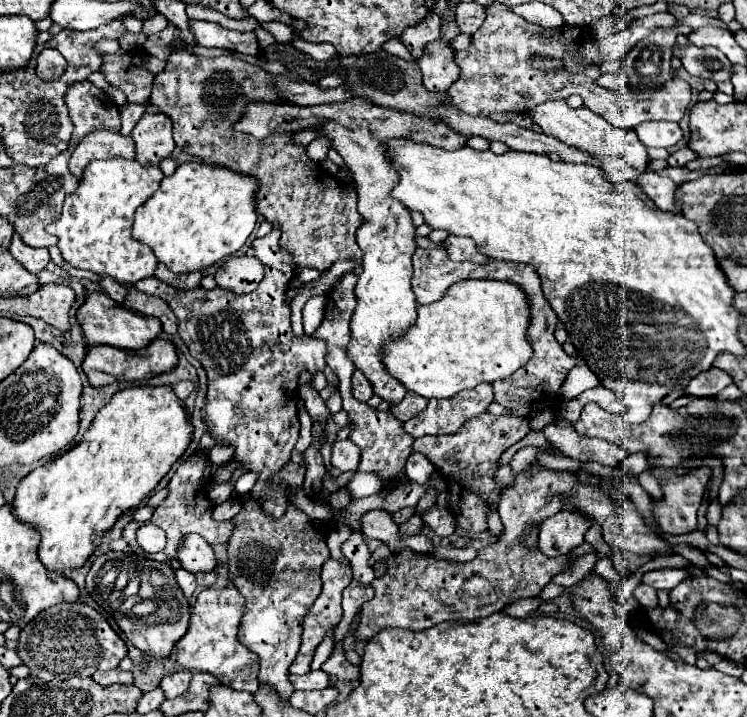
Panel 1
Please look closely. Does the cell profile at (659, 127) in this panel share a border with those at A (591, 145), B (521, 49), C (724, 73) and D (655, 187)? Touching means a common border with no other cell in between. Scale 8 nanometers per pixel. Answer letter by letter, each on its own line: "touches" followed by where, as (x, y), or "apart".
A: touches (639, 139)
B: touches (655, 120)
C: apart
D: apart

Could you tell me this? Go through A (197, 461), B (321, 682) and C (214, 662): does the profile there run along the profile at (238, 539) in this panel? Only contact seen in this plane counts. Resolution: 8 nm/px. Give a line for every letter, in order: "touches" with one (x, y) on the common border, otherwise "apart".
A: touches (233, 532)
B: touches (290, 682)
C: touches (239, 629)

